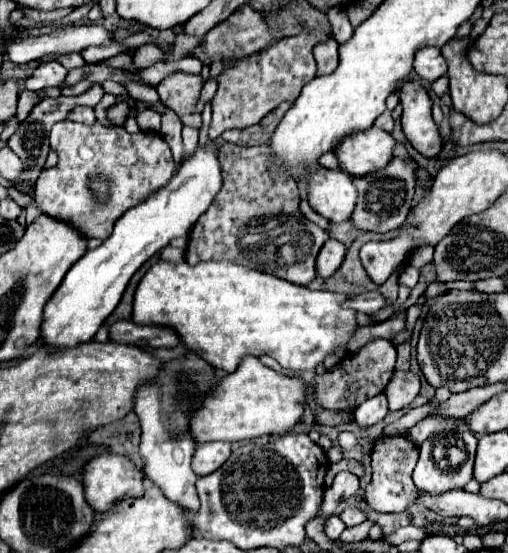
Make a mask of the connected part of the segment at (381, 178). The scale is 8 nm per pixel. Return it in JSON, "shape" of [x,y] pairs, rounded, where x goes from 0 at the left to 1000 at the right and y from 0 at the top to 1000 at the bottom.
{"shape":[[[772,286],[760,304],[724,318],[697,322],[693,329],[705,344],[701,376],[689,394],[693,405],[705,416],[736,416],[760,423],[787,412],[807,383],[807,365],[819,344],[819,293],[811,286]]]}

